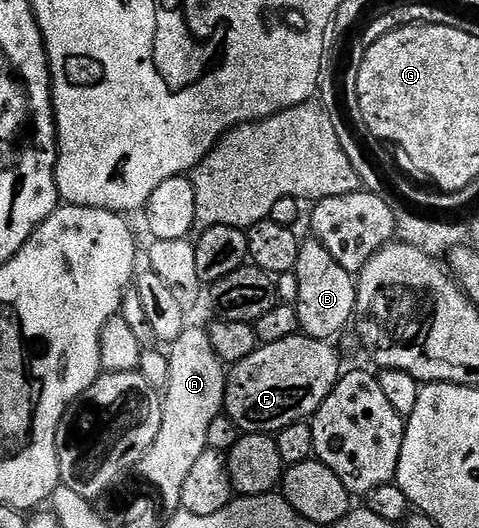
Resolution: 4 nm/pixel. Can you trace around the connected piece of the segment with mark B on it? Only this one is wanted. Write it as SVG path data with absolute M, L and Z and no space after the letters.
M308 239L301 244L298 263L294 270L296 277L296 298L294 304L298 311L300 333L305 337L313 337L319 341L332 339L335 333L340 333L348 325L352 312L358 309L358 281L353 274L346 271L346 267L338 267L338 262L322 247L322 243L315 239Z

